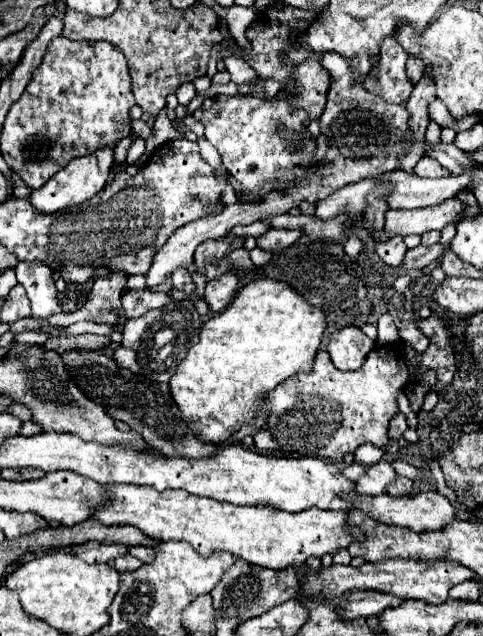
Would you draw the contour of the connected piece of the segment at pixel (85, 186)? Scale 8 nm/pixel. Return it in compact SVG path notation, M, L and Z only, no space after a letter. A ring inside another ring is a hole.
M103 146L103 148L99 148L97 152L93 152L89 156L71 160L51 180L47 180L47 184L43 184L43 188L31 192L31 204L39 212L57 212L57 210L63 210L63 208L71 206L71 204L81 204L81 202L93 198L107 184L107 178L109 178L109 172L113 168L113 162L115 162L113 146Z

